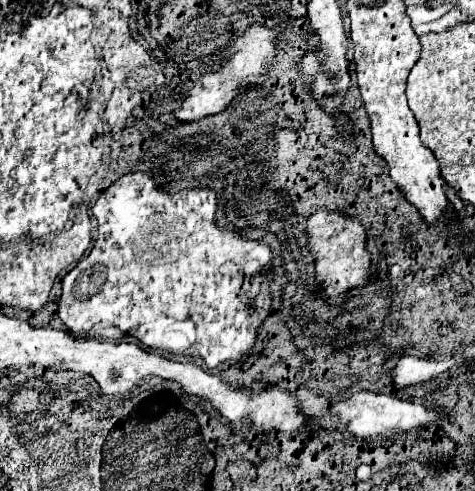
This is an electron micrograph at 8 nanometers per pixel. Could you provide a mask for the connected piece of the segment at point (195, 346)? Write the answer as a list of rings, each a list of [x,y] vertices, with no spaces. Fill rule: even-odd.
[[[129,173],[117,179],[93,205],[99,231],[95,247],[63,279],[61,321],[77,337],[121,339],[131,335],[149,349],[199,355],[209,369],[223,361],[241,359],[253,347],[257,327],[271,313],[269,285],[273,273],[257,273],[257,263],[271,263],[271,249],[263,243],[247,241],[235,231],[219,229],[215,209],[217,197],[211,189],[165,195],[153,187],[153,179],[147,173]]]

